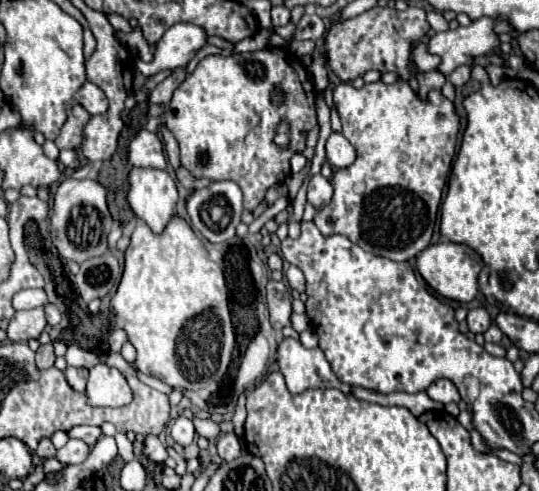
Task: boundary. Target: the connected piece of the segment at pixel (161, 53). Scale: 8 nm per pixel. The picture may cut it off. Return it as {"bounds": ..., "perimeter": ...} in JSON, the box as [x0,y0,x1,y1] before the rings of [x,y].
{"bounds":[143,23,205,75],"perimeter":[[[177,23],[165,31],[165,35],[155,43],[155,59],[143,65],[143,75],[153,75],[157,71],[175,69],[191,61],[195,51],[205,45],[205,31],[191,23]]]}

